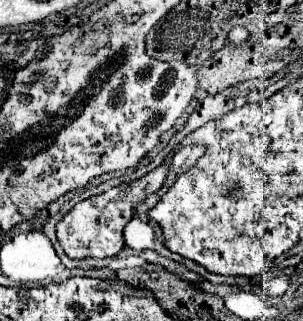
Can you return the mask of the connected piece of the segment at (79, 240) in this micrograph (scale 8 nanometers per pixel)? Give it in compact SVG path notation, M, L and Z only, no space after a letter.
M120 186L112 188L100 196L86 198L78 202L56 226L56 238L64 248L68 258L106 258L116 256L124 246L122 230L128 224L132 208L124 196L120 196Z

